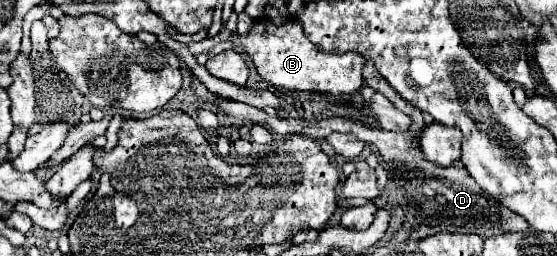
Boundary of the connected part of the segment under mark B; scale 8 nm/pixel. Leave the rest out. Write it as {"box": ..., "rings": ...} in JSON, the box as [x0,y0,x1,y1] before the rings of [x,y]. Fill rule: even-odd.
{"box":[241,17,365,95],"rings":[[[289,17],[283,25],[273,25],[267,19],[253,23],[249,35],[241,37],[245,53],[253,59],[257,73],[263,81],[291,91],[319,91],[331,95],[347,95],[355,93],[363,85],[363,65],[365,59],[355,53],[343,55],[327,55],[317,47],[307,43],[303,29]]]}

